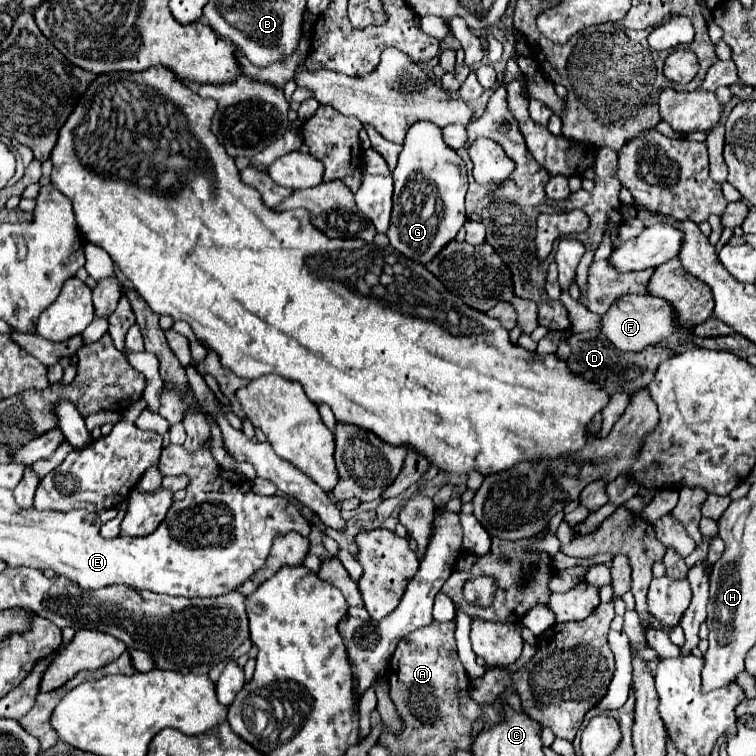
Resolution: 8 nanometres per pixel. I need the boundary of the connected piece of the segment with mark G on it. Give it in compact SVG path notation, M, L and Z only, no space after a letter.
M427 121L411 125L407 131L403 151L399 153L399 163L393 171L395 191L393 191L393 211L387 229L389 245L409 257L427 265L433 261L443 245L455 239L465 217L465 191L467 191L467 169L463 159L443 145L441 129Z

